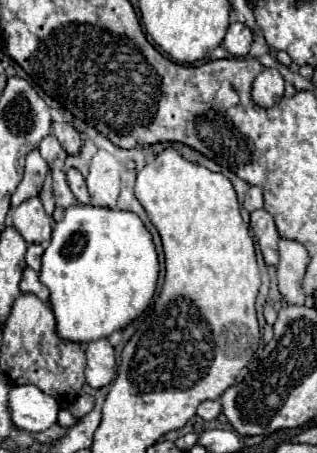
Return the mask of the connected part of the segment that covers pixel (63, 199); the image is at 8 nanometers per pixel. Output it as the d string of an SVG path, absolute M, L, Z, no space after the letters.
M52 167L52 179L54 179L54 199L58 207L70 207L76 203L76 197L72 195L68 183L66 183L66 173L58 167Z

